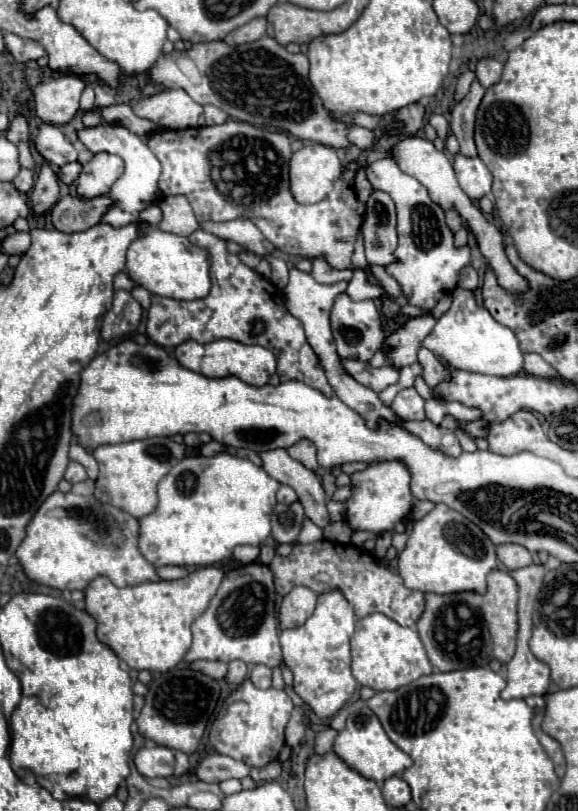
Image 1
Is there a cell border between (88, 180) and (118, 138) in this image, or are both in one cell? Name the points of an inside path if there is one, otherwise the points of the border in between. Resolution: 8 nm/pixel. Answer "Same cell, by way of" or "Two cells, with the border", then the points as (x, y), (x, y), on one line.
Two cells, with the border (94, 154), (108, 152), (108, 154), (119, 156), (124, 161), (124, 173), (110, 188), (108, 195)

